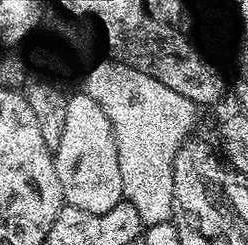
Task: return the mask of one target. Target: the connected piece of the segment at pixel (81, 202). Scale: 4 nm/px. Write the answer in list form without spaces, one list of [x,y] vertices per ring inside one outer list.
[[[72,95],[67,101],[65,134],[53,155],[58,165],[64,201],[77,206],[77,210],[89,210],[89,214],[105,214],[125,199],[115,131],[105,110],[93,97],[78,95]]]

